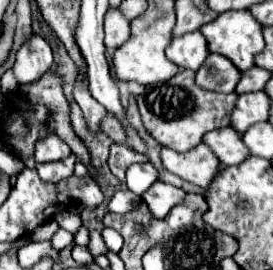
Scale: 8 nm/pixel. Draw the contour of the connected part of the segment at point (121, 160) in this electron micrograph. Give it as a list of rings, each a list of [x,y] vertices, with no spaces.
[[[112,145],[110,147],[110,157],[108,157],[108,167],[110,171],[120,179],[124,181],[126,177],[126,169],[134,163],[146,163],[148,157],[142,157],[140,153],[132,151],[130,147],[126,145]]]

